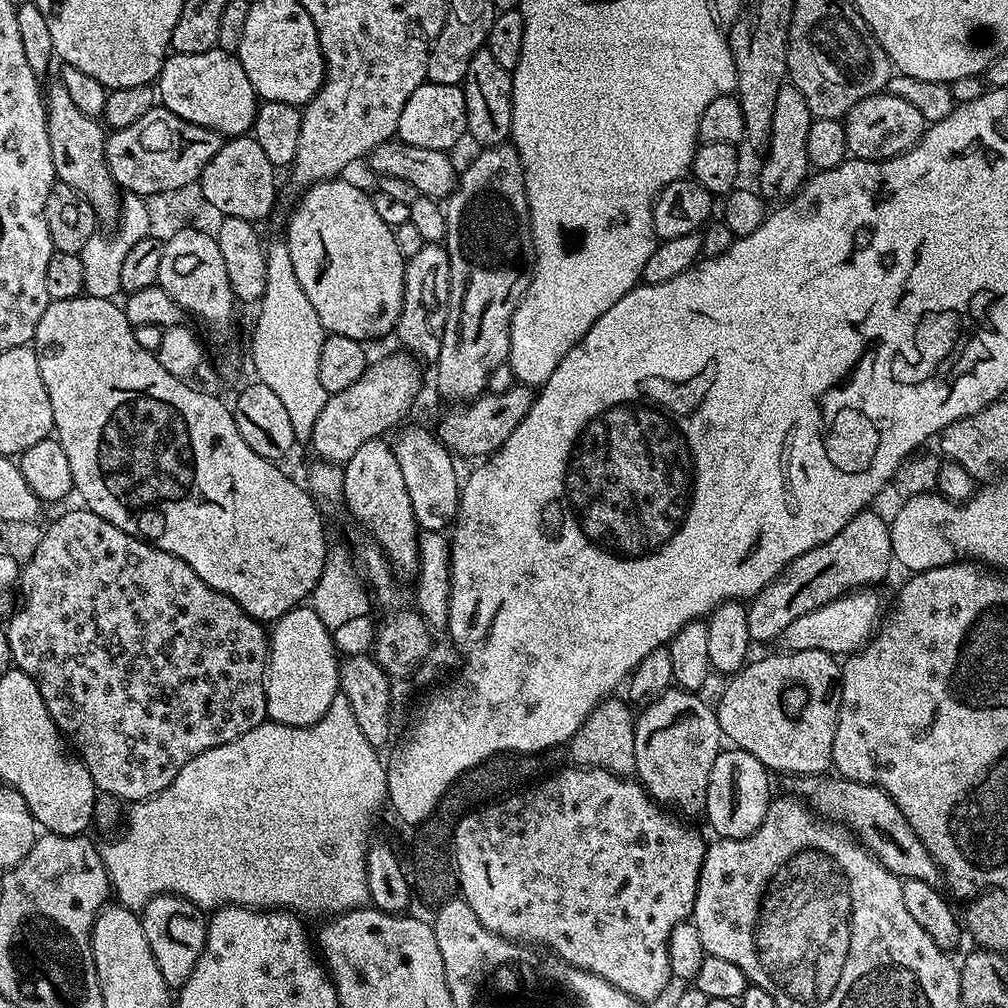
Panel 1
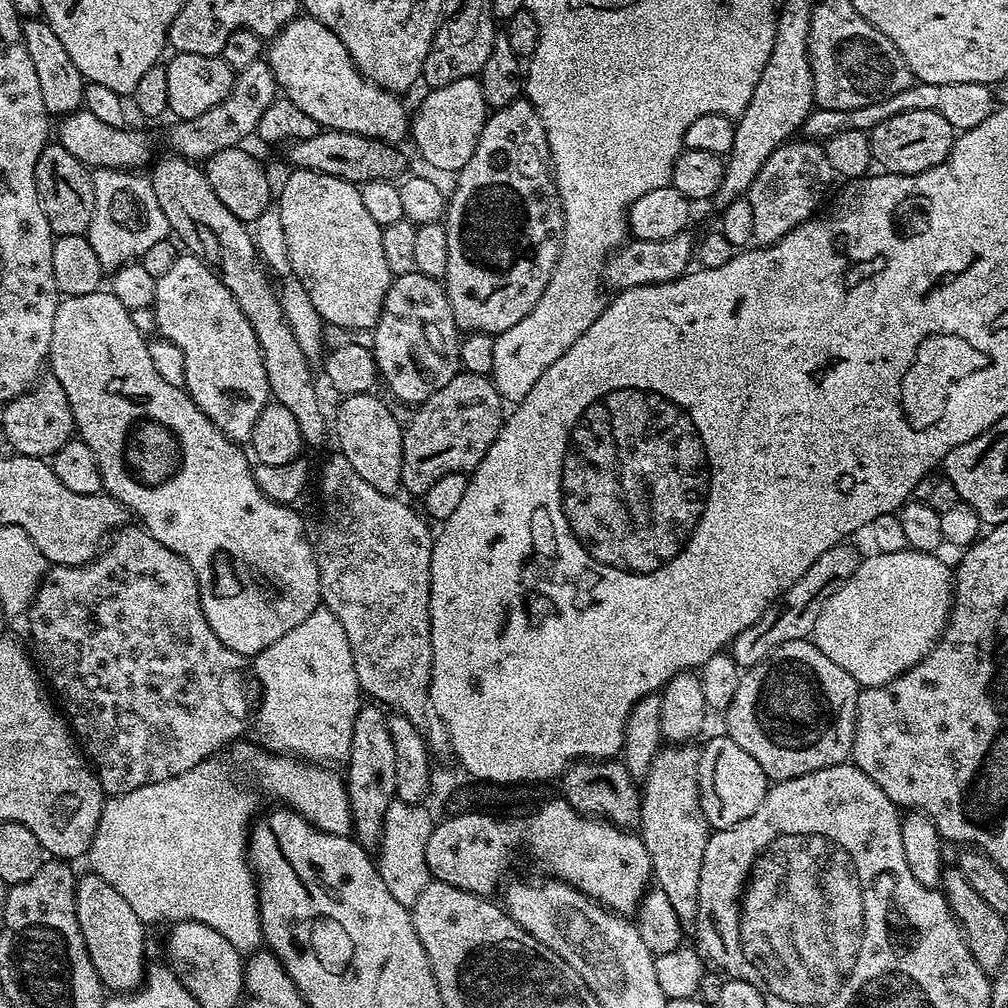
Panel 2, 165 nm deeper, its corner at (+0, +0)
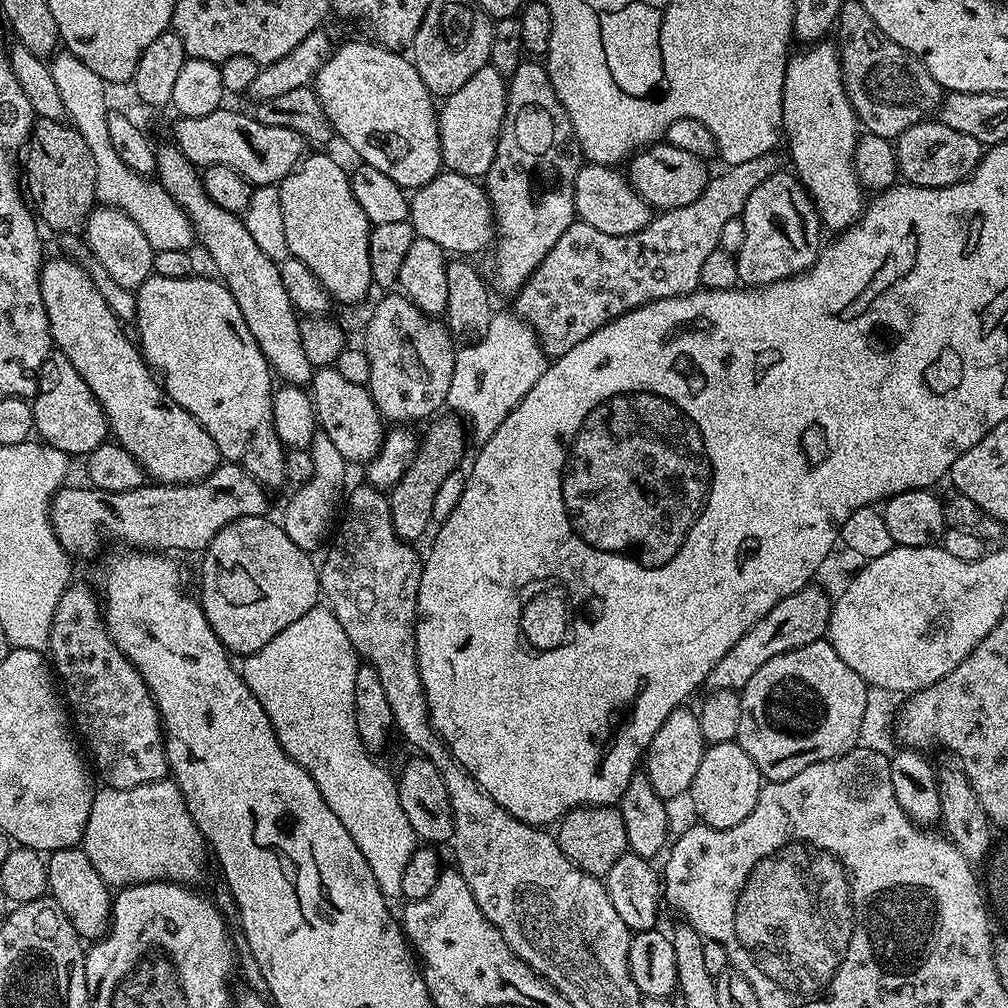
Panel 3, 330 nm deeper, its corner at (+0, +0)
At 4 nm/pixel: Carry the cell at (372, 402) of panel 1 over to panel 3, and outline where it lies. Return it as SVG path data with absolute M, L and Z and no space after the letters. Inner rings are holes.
M222 462L205 480L197 484L157 484L149 483L142 488L126 490L125 492L102 492L98 488L83 486L71 488L65 486L52 498L52 529L58 542L69 557L92 556L107 540L117 540L120 546L132 550L155 550L160 554L168 554L171 548L185 548L188 552L203 553L208 543L226 526L242 518L268 516L268 496L264 485L242 470L242 466Z

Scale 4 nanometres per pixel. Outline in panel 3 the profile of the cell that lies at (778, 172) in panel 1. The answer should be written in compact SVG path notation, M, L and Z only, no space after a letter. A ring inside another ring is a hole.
M781 170L775 172L770 178L766 178L766 182L762 182L762 186L758 186L758 190L754 190L754 194L750 194L746 202L742 213L746 226L746 239L742 242L742 250L735 253L741 285L763 286L791 276L799 276L816 261L822 247L820 213L812 203L812 197L804 189L804 183L791 171L787 171Z

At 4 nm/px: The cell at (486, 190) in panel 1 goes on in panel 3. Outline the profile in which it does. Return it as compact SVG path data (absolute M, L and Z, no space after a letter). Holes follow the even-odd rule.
M528 58L520 63L518 70L511 73L507 81L508 105L504 111L504 125L498 138L498 150L494 150L494 162L483 177L482 187L492 203L494 221L494 247L492 252L492 278L490 284L500 292L515 294L520 291L530 274L550 254L554 242L566 234L571 224L577 223L574 206L574 178L582 167L580 144L570 126L570 118L554 94L554 86L548 77L548 69L543 63Z

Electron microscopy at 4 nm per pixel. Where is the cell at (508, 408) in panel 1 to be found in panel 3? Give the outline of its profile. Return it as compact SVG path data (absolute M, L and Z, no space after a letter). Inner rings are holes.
M441 415L427 425L429 428L425 430L424 437L423 434L419 437L416 452L408 469L390 489L394 530L402 539L409 542L416 542L416 539L427 530L428 524L433 523L434 498L438 494L438 486L442 486L442 481L461 467L460 459L464 456L466 428L455 415L447 415Z

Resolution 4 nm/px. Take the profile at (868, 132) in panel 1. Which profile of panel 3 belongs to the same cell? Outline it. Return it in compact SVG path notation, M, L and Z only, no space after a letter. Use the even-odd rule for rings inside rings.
M929 118L910 126L894 141L896 161L900 167L900 176L907 183L920 188L945 188L966 180L972 171L980 165L982 146L970 134L958 134L950 126L940 123L939 119Z

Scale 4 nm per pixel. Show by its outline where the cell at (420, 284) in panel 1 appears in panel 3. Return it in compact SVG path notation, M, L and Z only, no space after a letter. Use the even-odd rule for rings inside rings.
M381 296L384 297L377 302L364 328L362 341L364 352L370 358L368 393L374 398L381 417L388 422L393 420L393 425L408 426L411 420L427 421L441 411L440 407L445 407L448 398L457 353L452 348L453 333L439 319L425 316L407 296Z

